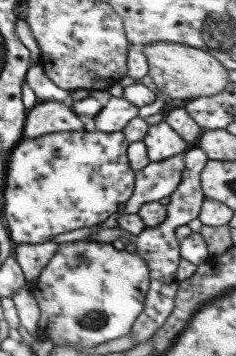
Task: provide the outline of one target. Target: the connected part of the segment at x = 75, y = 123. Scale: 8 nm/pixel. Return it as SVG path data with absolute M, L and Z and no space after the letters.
M69 101L38 102L27 112L23 138L84 129L85 123L72 110Z

